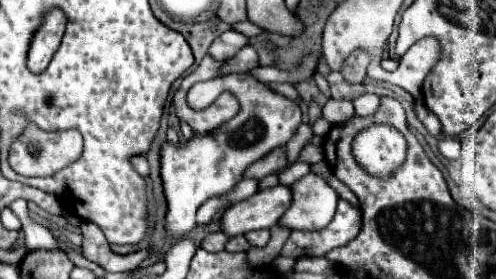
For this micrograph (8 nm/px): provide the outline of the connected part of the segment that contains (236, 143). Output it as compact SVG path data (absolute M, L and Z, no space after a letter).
M228 74L196 83L187 93L187 102L208 103L222 92L232 92L240 102L240 112L232 120L214 132L194 132L186 142L164 142L160 146L160 178L166 198L166 236L172 240L186 236L194 228L196 210L208 198L230 192L232 186L242 180L242 172L252 162L290 142L300 126L300 106L294 100L268 90L250 74Z

